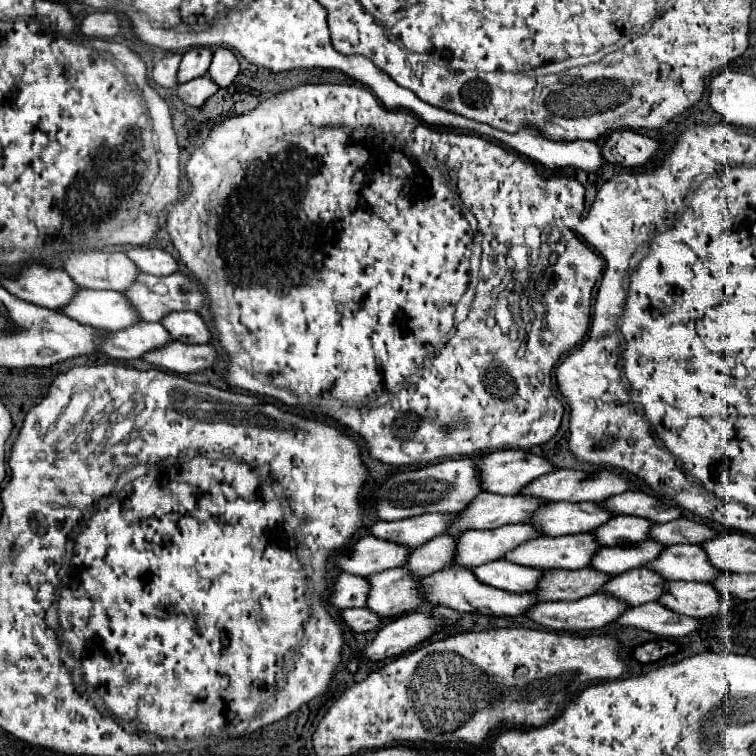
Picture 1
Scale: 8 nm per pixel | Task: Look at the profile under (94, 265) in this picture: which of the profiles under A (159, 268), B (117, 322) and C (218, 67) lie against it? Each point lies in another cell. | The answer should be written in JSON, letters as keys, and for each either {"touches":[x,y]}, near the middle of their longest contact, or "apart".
{"A":{"touches":[131,261]},"B":{"touches":[102,289]},"C":"apart"}

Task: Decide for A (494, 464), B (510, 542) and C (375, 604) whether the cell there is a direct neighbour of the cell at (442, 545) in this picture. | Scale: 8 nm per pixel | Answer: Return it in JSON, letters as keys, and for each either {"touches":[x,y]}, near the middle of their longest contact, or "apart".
{"A":"apart","B":{"touches":[455,551]},"C":{"touches":[410,574]}}

